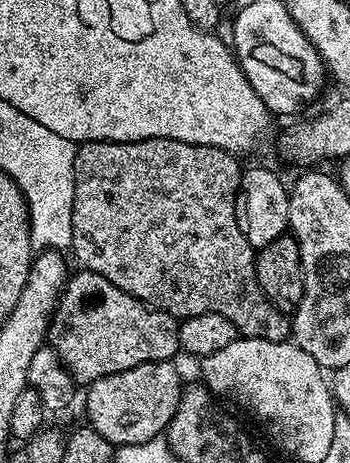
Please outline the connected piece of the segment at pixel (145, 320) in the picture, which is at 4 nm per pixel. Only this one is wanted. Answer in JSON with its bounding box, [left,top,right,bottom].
[46,271,180,387]

